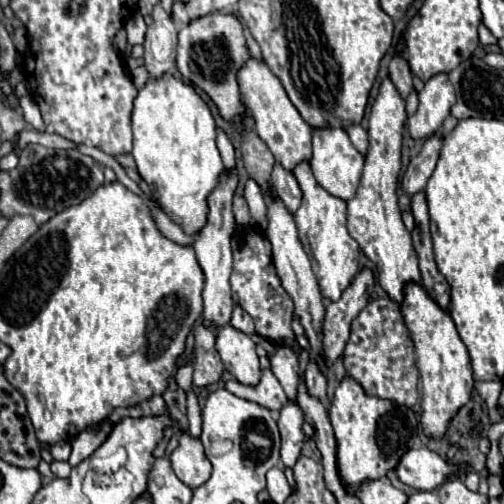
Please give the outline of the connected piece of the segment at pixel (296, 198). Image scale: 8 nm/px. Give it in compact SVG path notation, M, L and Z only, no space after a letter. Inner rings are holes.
M275 164L271 178L273 178L273 186L275 186L279 198L285 202L285 206L291 212L295 212L301 206L301 200L303 200L303 192L301 192L295 176L291 172L283 170L279 164Z

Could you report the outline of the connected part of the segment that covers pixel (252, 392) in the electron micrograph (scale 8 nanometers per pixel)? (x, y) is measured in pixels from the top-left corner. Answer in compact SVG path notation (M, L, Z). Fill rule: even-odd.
M263 370L261 382L257 386L243 386L237 380L229 380L225 388L245 400L253 400L269 410L281 410L283 402L287 402L287 396L283 394L283 388L279 386L279 380L271 374L271 370Z

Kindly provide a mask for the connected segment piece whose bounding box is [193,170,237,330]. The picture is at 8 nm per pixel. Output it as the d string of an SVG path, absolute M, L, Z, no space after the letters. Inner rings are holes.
M235 170L231 174L221 174L219 186L211 192L211 196L207 198L209 204L209 220L207 226L199 232L199 236L195 238L195 254L197 254L197 262L205 274L205 288L203 288L203 320L211 322L215 330L221 330L223 326L227 326L231 322L231 314L233 314L233 300L231 300L231 286L229 286L229 276L231 276L231 266L233 266L233 258L231 258L231 236L235 230L235 220L233 220L233 212L231 212L231 198L235 194L237 188L237 174Z

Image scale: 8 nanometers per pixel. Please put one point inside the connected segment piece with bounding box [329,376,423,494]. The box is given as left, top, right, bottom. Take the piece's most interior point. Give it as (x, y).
(372, 434)

